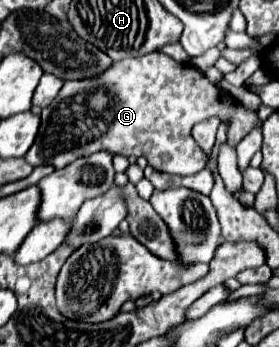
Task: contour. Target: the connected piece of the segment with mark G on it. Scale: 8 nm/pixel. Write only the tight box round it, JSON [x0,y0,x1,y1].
[24,53,260,175]

